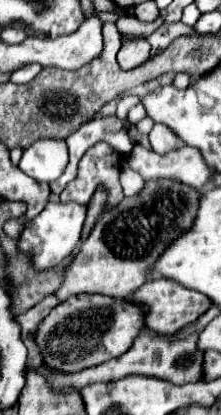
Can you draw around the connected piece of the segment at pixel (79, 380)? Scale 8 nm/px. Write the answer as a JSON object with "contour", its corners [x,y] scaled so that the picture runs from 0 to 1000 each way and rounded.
{"contour":[[[647,795],[647,805],[629,805],[602,824],[602,834],[548,853],[538,863],[511,863],[493,872],[466,872],[448,882],[394,887],[376,896],[339,896],[339,901],[240,901],[213,887],[176,887],[176,896],[213,911],[213,925],[231,940],[249,945],[294,945],[294,940],[367,940],[394,925],[430,925],[430,920],[520,920],[520,916],[557,916],[575,906],[692,906],[719,916],[765,916],[783,925],[846,925],[846,920],[891,920],[910,906],[910,867],[919,867],[919,848],[900,848],[882,839],[891,829],[891,810],[855,810],[837,819],[765,819],[756,810],[729,805],[683,805],[674,795]]]}

